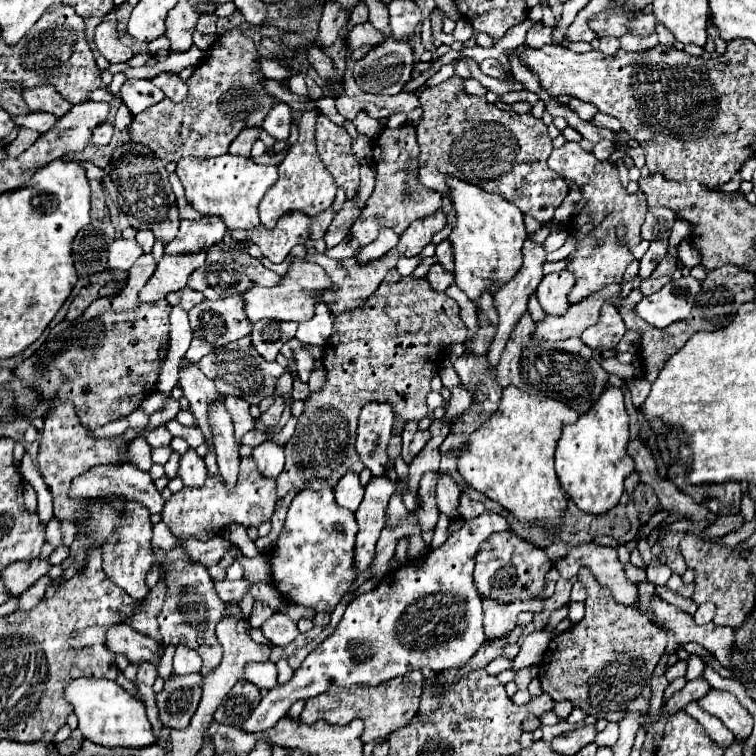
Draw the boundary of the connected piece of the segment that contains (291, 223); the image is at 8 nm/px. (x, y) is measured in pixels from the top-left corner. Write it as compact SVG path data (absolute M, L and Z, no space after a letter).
M286 213L276 223L274 229L266 229L264 225L260 225L254 231L248 231L246 241L258 245L262 257L270 259L272 263L282 263L294 245L304 245L308 241L308 225L310 225L310 217L308 215L304 215L304 213Z

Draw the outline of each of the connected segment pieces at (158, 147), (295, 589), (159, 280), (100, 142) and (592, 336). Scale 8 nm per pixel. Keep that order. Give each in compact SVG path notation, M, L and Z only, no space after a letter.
M230 29L222 35L222 39L218 39L208 51L206 57L202 61L202 65L194 71L192 81L188 79L188 99L184 99L182 103L174 103L170 99L162 99L158 105L134 115L128 135L132 139L132 143L142 143L146 147L150 147L154 151L156 157L164 159L164 161L180 161L182 157L216 157L216 155L224 155L230 147L230 143L234 141L234 137L244 129L244 127L258 127L262 123L262 129L274 137L276 140L287 140L290 135L290 107L282 101L276 101L272 95L268 95L262 87L264 75L258 69L258 53L254 47L254 41L244 37L238 29Z
M332 489L300 491L288 509L280 537L268 551L272 583L288 601L332 613L356 579L354 573L350 573L356 531L354 513L338 509Z
M206 251L196 253L180 253L180 255L164 255L148 279L148 283L140 291L140 301L154 303L164 299L170 291L180 291L186 287L186 281L194 269L204 265Z
M102 123L98 125L94 131L92 131L92 141L90 145L96 145L96 147L106 147L110 143L110 137L114 133L114 127L110 123Z
M606 301L600 309L600 319L596 325L588 327L580 339L590 347L590 349L614 349L618 345L618 341L622 339L622 335L626 333L624 321L618 313L618 309L614 307L614 303Z

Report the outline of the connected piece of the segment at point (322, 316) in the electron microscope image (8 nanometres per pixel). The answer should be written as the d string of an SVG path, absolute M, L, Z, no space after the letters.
M320 301L316 305L314 317L308 319L306 323L298 325L296 339L302 341L302 343L310 343L310 345L320 345L322 347L322 345L326 345L326 339L332 333L332 321L334 321L334 315L330 313L328 305L324 301Z

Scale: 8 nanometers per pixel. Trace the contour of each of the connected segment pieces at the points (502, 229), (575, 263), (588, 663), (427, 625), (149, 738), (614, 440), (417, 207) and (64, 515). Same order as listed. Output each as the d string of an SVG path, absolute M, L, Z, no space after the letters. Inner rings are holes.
M448 175L446 183L448 183L448 197L456 213L454 221L450 223L452 231L448 235L456 263L454 283L472 301L476 301L480 293L488 289L488 283L492 281L506 283L522 267L522 243L526 239L526 229L522 221L524 215L510 201L494 193L486 193L480 187L474 187L466 181Z
M564 143L548 157L548 167L554 169L566 183L580 187L580 199L574 205L572 217L576 217L576 229L568 229L568 235L576 231L576 251L566 257L566 269L574 273L576 283L568 295L570 303L578 303L600 291L610 283L620 283L624 269L634 261L630 249L640 239L640 225L646 217L648 205L642 191L628 195L618 179L618 167L612 161L598 161L592 153L584 151L578 143ZM618 231L624 231L620 237Z
M582 567L578 581L586 587L586 615L578 625L558 633L548 645L538 679L554 701L568 699L576 709L594 713L648 711L650 681L656 663L666 651L668 633L638 609L616 603L610 589L600 585L592 571Z
M482 513L474 519L464 521L462 529L452 533L444 545L430 549L420 559L410 559L402 567L388 571L380 583L360 595L358 599L352 599L336 625L334 633L328 635L314 651L308 653L308 657L302 661L302 665L294 671L292 679L284 685L276 685L270 689L254 713L246 719L242 729L248 729L250 733L266 731L282 719L290 705L298 699L310 699L320 693L324 693L330 685L336 687L352 687L352 685L380 685L392 677L404 675L408 671L418 669L432 669L432 671L444 671L452 667L462 667L486 641L484 629L482 629L482 599L478 597L478 591L474 589L472 581L472 569L474 569L474 557L478 553L480 543L484 543L490 535L510 531L510 523L506 517L498 513Z
M76 677L66 683L64 697L74 707L74 713L78 717L78 729L92 743L106 747L146 747L156 743L144 703L130 695L116 681L102 677Z
M606 385L598 401L580 415L580 419L562 429L556 445L554 461L556 475L566 495L586 513L606 513L612 509L624 491L624 477L634 471L634 459L626 453L628 445L628 415L624 409L622 391Z
M404 123L398 129L384 129L372 141L372 165L376 167L376 187L370 195L366 207L362 209L360 217L354 221L350 235L360 243L360 247L372 243L378 235L378 219L384 219L386 227L394 229L398 235L408 229L408 225L416 219L424 219L426 215L434 213L442 207L442 195L436 191L422 187L418 181L418 143L416 143L416 129L410 123Z
M62 403L62 405L58 405L58 409L48 413L48 417L44 419L44 429L42 429L42 439L40 439L38 469L54 495L54 515L60 521L82 519L84 505L88 503L86 499L68 499L66 497L66 489L68 489L70 481L94 465L122 463L122 459L118 455L124 449L126 449L126 443L120 439L92 439L92 437L88 437L86 429L80 425L80 421L74 413L74 405L70 405L70 403Z

